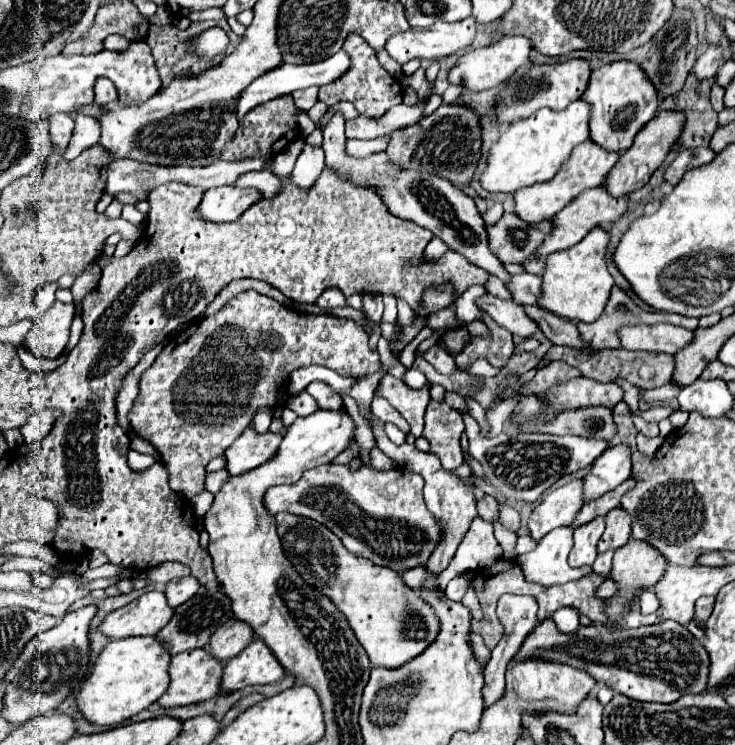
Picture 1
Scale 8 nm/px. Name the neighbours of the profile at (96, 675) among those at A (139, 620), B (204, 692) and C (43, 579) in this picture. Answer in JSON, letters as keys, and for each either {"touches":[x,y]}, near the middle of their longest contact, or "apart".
{"A":{"touches":[132,636]},"B":{"touches":[168,679]},"C":"apart"}

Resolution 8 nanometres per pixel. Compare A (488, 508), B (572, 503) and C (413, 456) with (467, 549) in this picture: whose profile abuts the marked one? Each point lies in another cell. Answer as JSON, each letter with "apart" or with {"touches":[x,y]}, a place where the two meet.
{"A":{"touches":[484,518]},"B":"apart","C":{"touches":[458,546]}}

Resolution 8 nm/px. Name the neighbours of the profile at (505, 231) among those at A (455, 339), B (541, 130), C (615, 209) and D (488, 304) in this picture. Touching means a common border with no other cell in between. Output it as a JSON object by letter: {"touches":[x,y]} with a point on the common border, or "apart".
{"A":"apart","B":"apart","C":{"touches":[543,239]},"D":"apart"}

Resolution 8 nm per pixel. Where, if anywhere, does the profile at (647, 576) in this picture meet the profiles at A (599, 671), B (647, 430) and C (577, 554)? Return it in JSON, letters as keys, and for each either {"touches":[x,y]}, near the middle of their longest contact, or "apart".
{"A":{"touches":[611,629]},"B":"apart","C":"apart"}

